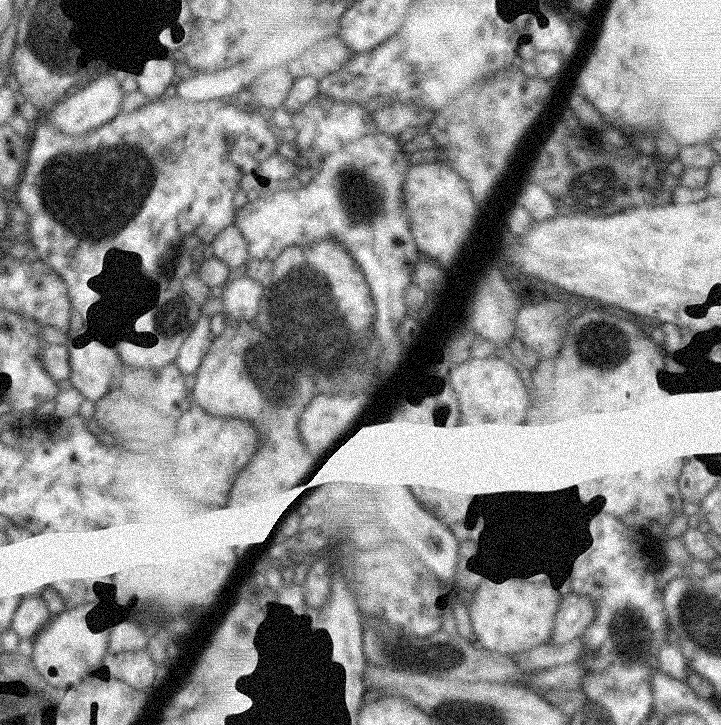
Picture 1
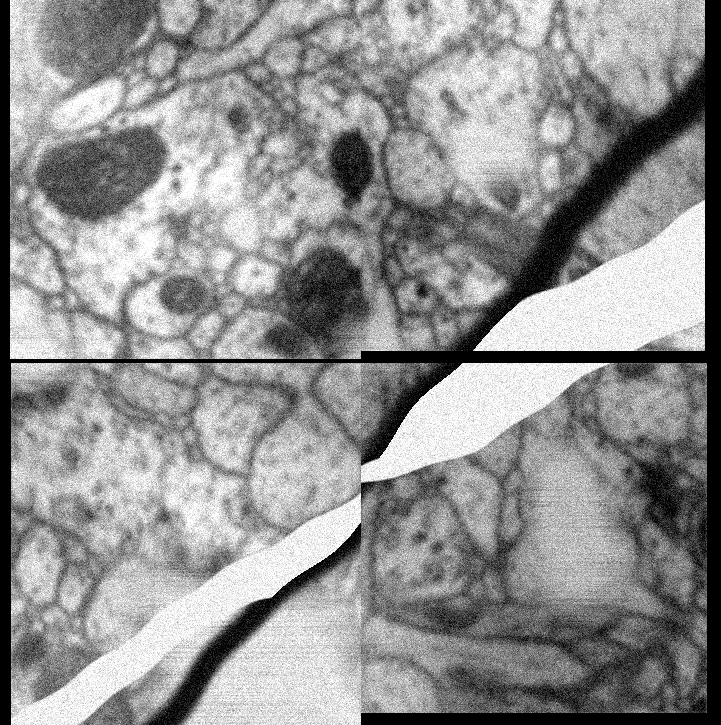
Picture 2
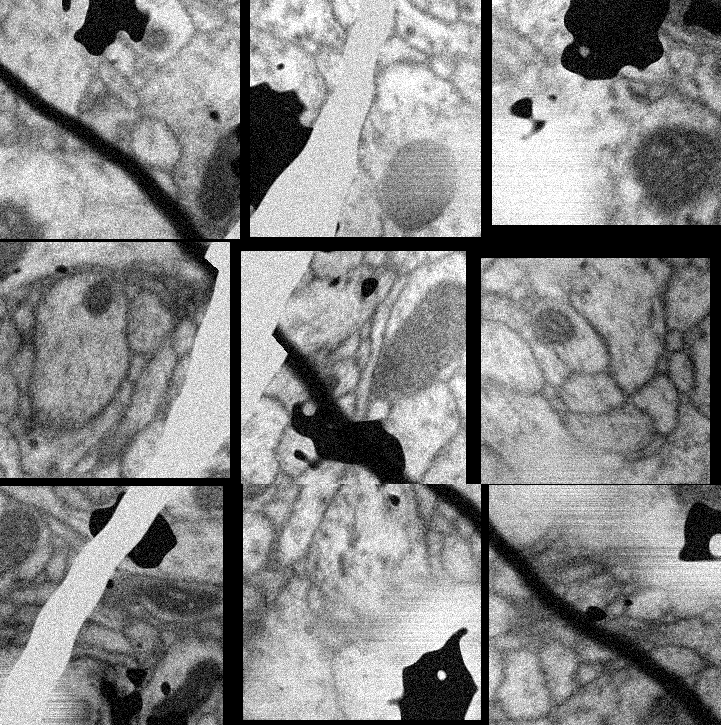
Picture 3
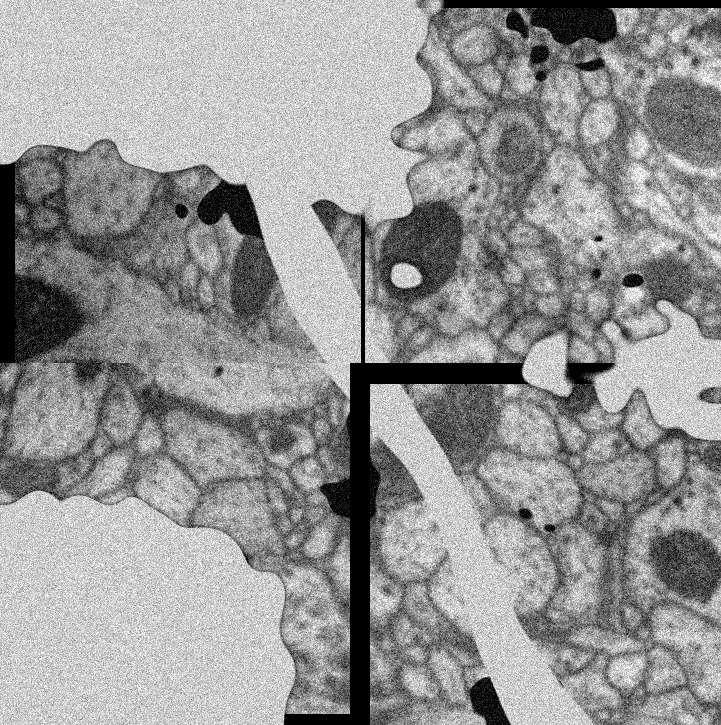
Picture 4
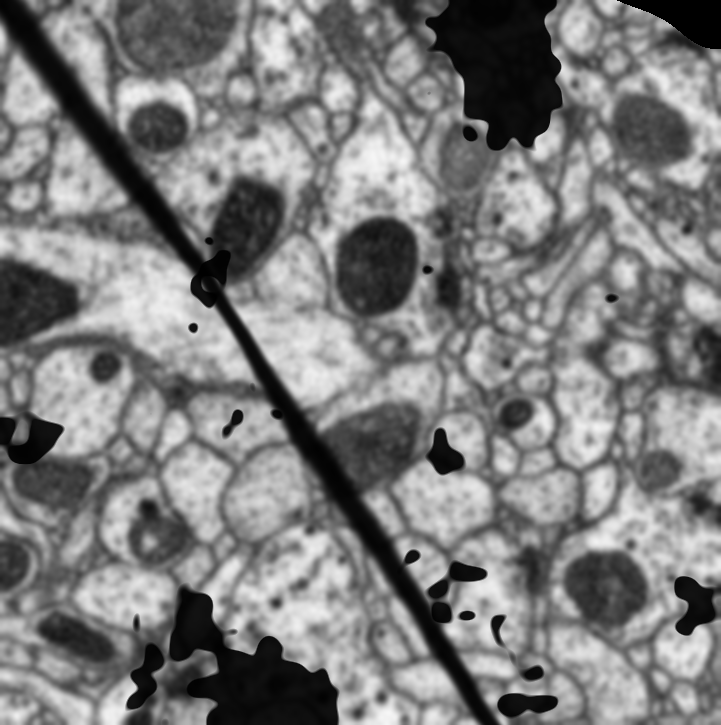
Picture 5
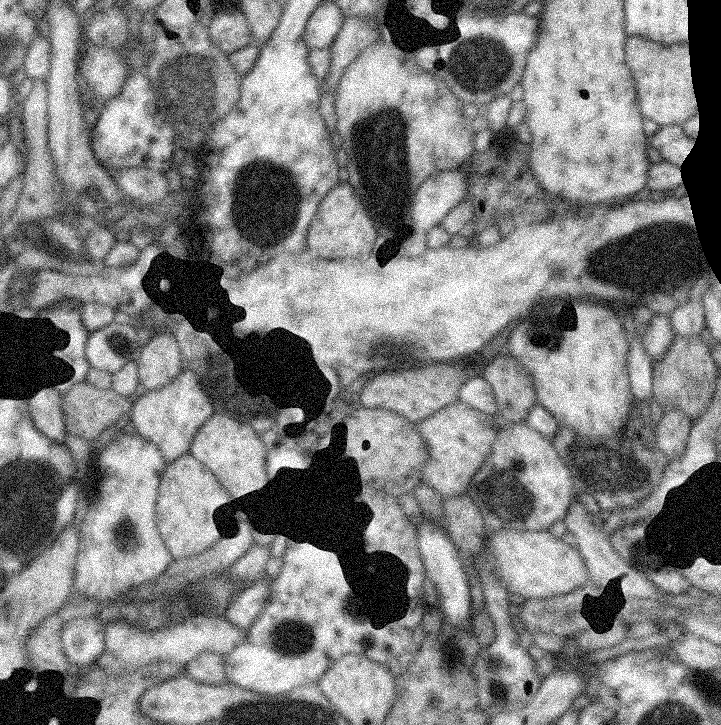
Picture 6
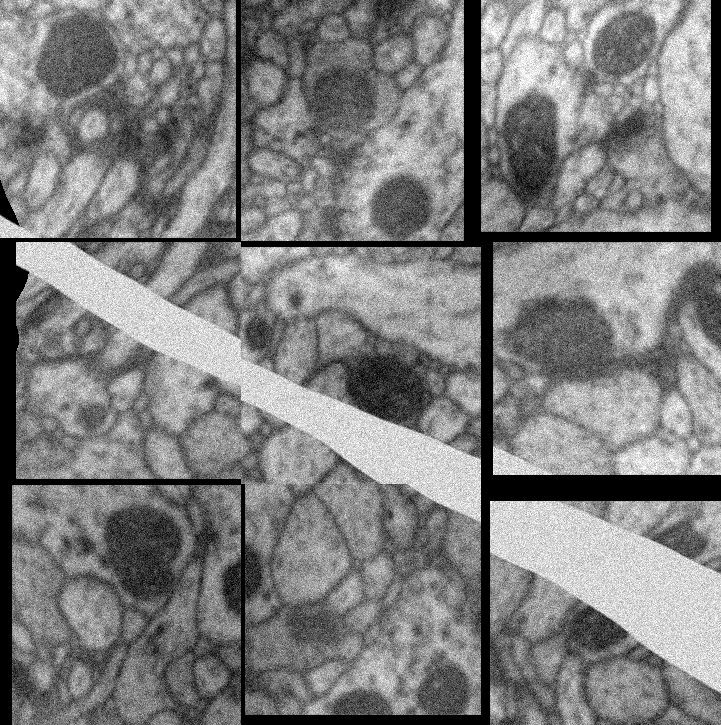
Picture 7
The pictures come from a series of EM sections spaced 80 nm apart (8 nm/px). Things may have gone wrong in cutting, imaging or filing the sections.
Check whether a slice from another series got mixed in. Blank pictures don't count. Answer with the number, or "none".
none

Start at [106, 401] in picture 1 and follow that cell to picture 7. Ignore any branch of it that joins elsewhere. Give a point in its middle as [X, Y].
[213, 443]

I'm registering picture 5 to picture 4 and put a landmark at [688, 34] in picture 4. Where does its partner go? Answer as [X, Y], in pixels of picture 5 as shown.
[652, 44]

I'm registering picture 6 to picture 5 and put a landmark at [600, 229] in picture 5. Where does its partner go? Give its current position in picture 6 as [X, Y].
[41, 158]

